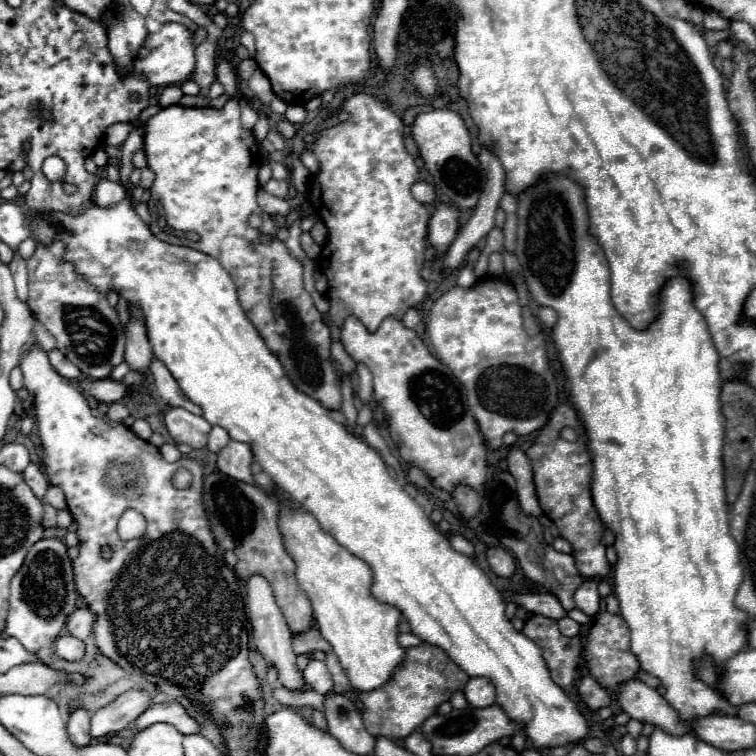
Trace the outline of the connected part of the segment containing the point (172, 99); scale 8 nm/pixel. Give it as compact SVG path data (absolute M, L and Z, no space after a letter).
M169 85L165 87L165 91L161 93L161 99L159 99L159 105L161 107L169 107L169 105L175 105L179 103L179 99L183 97L183 91L179 85Z

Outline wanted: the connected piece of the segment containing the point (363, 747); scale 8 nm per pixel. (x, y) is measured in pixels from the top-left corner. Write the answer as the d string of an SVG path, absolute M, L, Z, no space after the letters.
M329 691L323 701L323 713L327 719L327 731L339 739L339 743L357 755L369 755L375 747L375 737L367 733L361 713L355 703L341 693Z

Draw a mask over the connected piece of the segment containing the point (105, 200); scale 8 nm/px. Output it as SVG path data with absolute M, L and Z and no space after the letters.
M101 179L93 191L93 203L97 203L99 207L117 205L123 199L127 199L125 187L121 183L113 183L109 179Z

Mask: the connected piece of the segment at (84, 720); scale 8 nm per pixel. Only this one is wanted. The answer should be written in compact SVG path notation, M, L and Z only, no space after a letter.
M75 709L69 713L69 723L67 723L67 733L75 745L89 745L91 735L89 735L89 721L91 721L91 711L85 709Z

